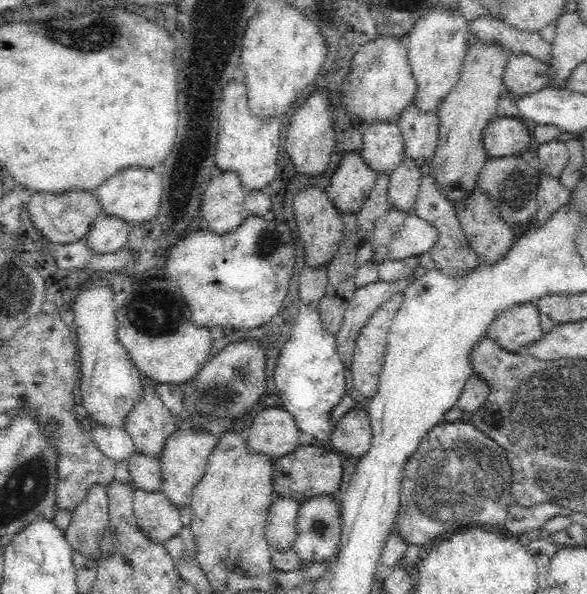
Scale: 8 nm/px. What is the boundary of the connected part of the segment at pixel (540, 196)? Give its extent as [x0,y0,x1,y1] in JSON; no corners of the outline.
[537,167,571,224]

